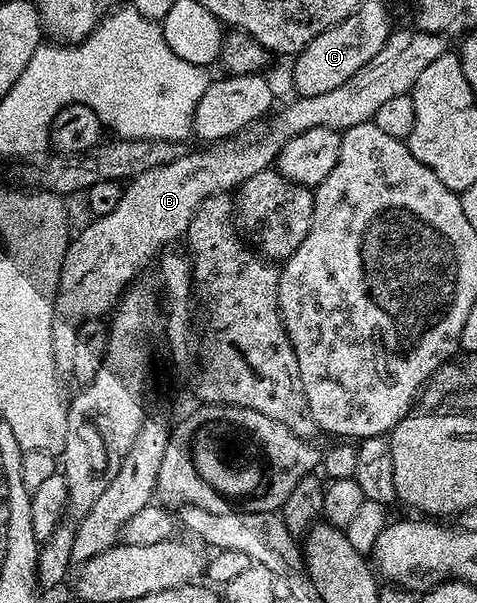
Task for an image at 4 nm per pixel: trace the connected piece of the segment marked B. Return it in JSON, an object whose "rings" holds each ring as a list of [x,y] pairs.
{"rings":[[[415,28],[393,29],[392,33],[388,35],[382,52],[378,52],[378,56],[374,56],[374,60],[370,60],[370,64],[366,64],[358,72],[354,72],[354,76],[350,76],[350,80],[346,80],[346,84],[338,84],[338,88],[334,88],[330,92],[322,92],[322,96],[297,97],[296,102],[290,103],[285,110],[278,111],[279,109],[277,109],[259,127],[261,130],[257,134],[249,133],[244,136],[249,136],[249,138],[236,136],[231,140],[221,140],[207,148],[200,148],[204,150],[196,150],[193,154],[181,153],[180,157],[174,159],[170,164],[152,168],[150,172],[142,172],[137,178],[131,179],[124,186],[124,195],[122,200],[118,200],[118,208],[114,208],[114,212],[110,212],[110,216],[92,218],[89,226],[77,238],[75,235],[68,243],[68,251],[62,260],[52,323],[50,324],[50,345],[53,347],[54,364],[57,371],[64,376],[71,375],[74,368],[78,328],[82,328],[82,324],[89,322],[91,318],[103,319],[115,311],[116,304],[124,295],[125,290],[139,279],[136,277],[143,272],[144,265],[163,246],[168,246],[171,242],[178,241],[179,238],[181,241],[187,235],[190,220],[196,209],[202,204],[202,200],[206,200],[206,196],[235,191],[246,180],[250,180],[250,176],[254,176],[254,172],[269,169],[280,155],[283,146],[294,136],[298,136],[302,132],[310,132],[310,128],[330,128],[343,132],[354,128],[354,124],[373,121],[378,108],[382,108],[382,104],[387,104],[394,96],[409,93],[418,80],[419,74],[431,62],[438,60],[438,56],[446,53],[444,40],[446,40],[444,34],[431,34]]]}

